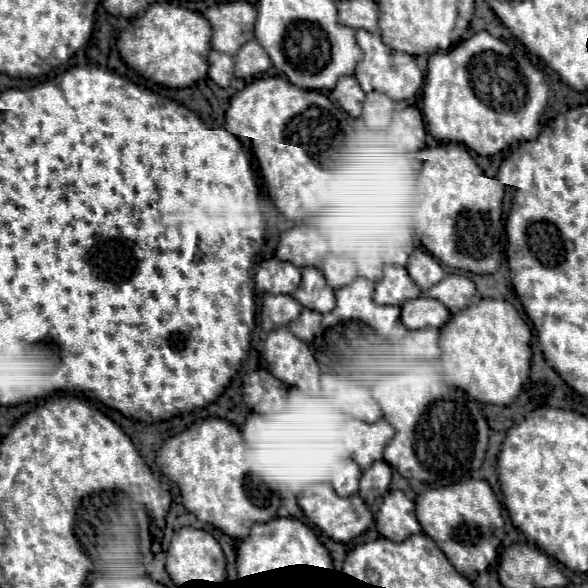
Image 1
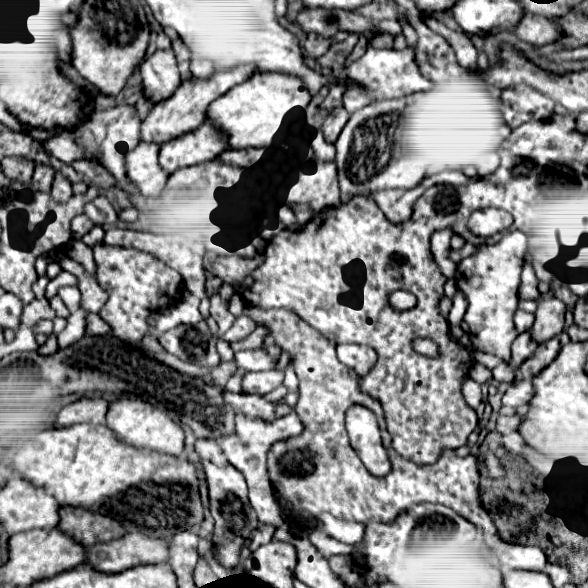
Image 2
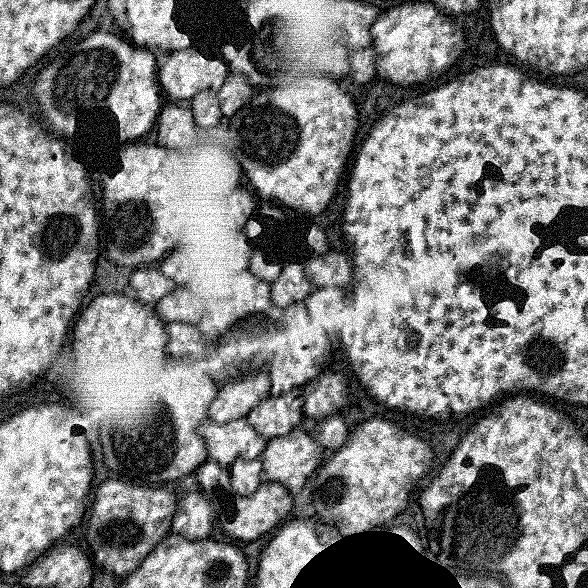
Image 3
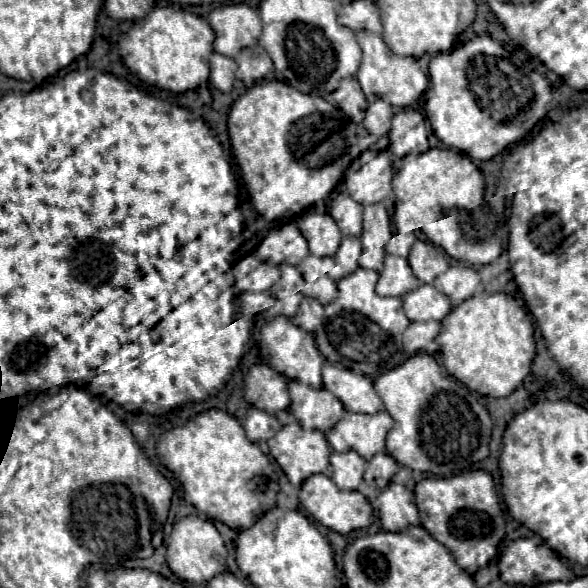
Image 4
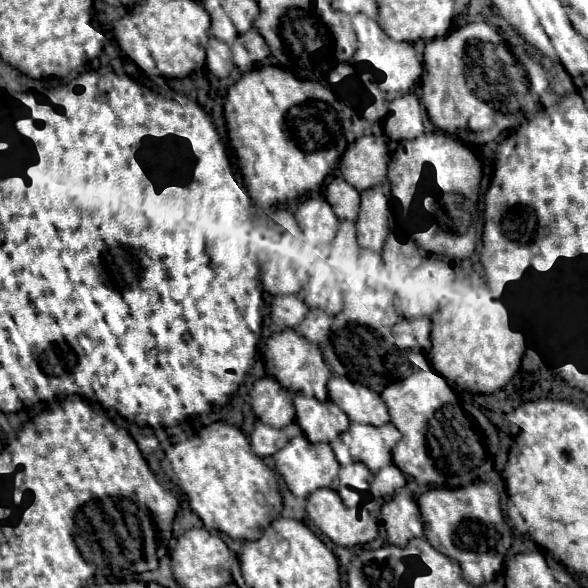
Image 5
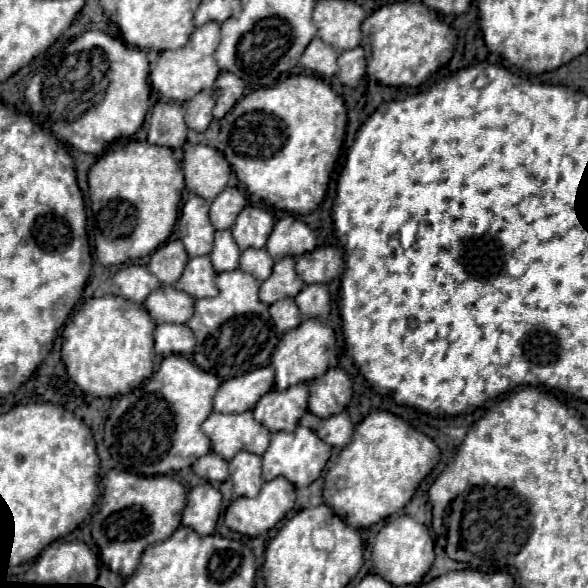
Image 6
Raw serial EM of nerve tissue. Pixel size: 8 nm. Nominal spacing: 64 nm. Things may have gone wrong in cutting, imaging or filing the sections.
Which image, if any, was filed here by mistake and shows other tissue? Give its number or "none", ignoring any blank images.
2

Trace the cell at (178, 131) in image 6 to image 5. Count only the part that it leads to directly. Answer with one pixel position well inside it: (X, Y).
(404, 122)

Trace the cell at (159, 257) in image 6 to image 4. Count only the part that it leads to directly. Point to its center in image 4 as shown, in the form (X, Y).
(428, 262)

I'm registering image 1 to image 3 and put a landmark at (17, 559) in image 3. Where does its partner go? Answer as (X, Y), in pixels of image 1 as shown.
(573, 558)

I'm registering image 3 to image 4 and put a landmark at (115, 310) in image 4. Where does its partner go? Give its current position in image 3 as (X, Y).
(453, 309)

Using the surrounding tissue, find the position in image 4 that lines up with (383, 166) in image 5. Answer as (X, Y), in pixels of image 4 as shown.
(388, 180)

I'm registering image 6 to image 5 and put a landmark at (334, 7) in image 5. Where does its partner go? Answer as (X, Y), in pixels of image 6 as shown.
(237, 17)

